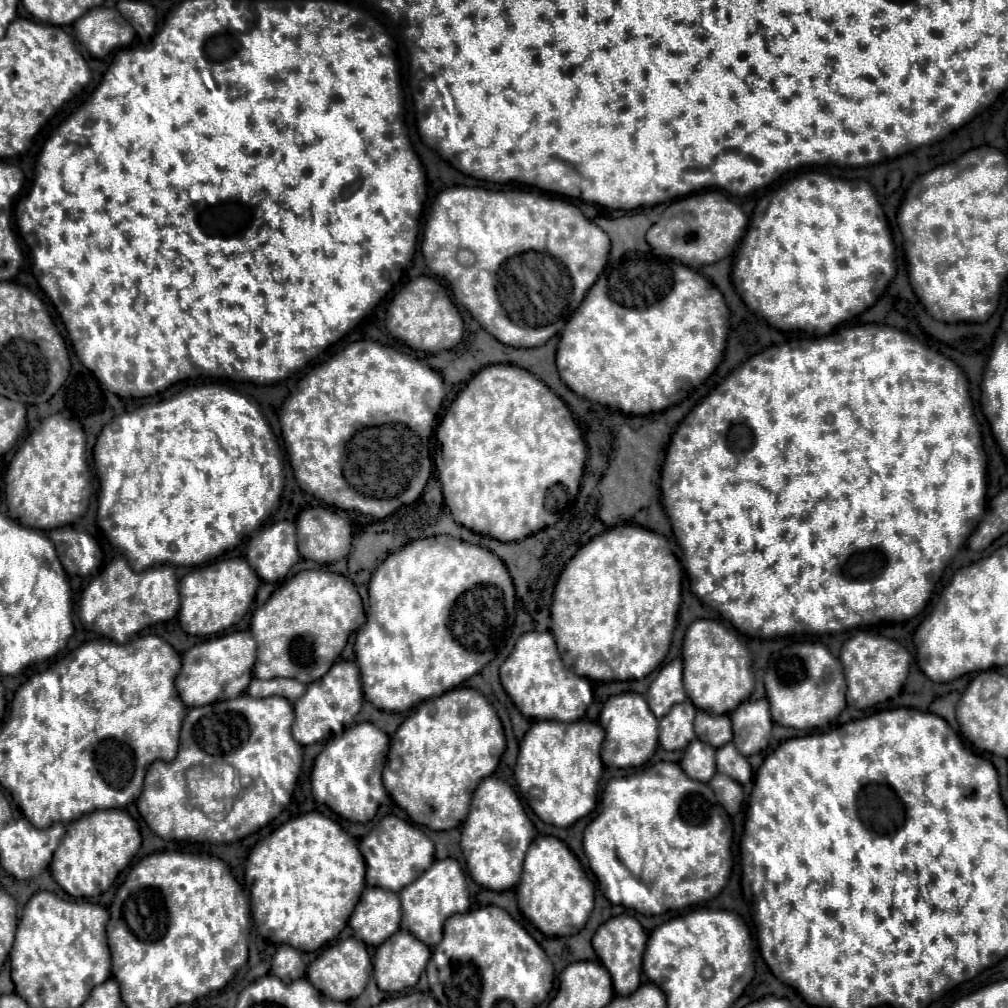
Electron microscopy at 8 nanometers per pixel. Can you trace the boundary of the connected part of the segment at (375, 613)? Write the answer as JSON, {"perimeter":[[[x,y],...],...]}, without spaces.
{"perimeter":[[[450,536],[416,540],[392,552],[372,574],[368,594],[368,620],[356,634],[354,652],[360,666],[364,698],[386,712],[410,712],[422,700],[444,694],[478,674],[496,656],[500,642],[514,626],[516,596],[504,562],[482,546]]]}

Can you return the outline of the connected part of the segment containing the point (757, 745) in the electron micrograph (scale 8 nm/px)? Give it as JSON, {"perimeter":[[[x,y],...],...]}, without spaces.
{"perimeter":[[[766,698],[742,702],[730,718],[734,726],[734,744],[744,756],[752,756],[768,746],[772,720]]]}

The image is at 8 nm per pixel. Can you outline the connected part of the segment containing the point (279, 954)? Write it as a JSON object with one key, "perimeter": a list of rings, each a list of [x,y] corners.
{"perimeter":[[[280,946],[274,954],[270,972],[280,980],[298,980],[306,974],[306,964],[302,962],[300,952],[296,948]]]}

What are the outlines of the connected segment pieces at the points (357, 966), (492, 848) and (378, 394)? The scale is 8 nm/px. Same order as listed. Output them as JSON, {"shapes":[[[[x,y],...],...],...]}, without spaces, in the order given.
{"shapes":[[[[356,938],[340,940],[338,944],[328,946],[320,952],[320,956],[308,966],[308,980],[318,988],[324,996],[330,996],[332,1000],[350,1000],[364,992],[366,982],[370,978],[370,956],[366,950],[366,944],[362,944]]],[[[496,776],[484,778],[474,792],[460,840],[472,880],[494,892],[516,888],[522,874],[522,860],[526,856],[526,848],[530,846],[532,834],[534,826],[524,814],[524,808],[514,788]]],[[[358,340],[358,342],[350,342],[342,352],[338,352],[336,356],[332,356],[328,362],[320,364],[318,368],[314,368],[306,378],[300,380],[298,390],[284,402],[282,412],[280,412],[280,426],[282,426],[282,438],[288,450],[288,458],[296,476],[298,486],[312,494],[314,498],[336,506],[340,510],[354,510],[360,514],[368,514],[374,518],[386,518],[390,516],[394,510],[398,510],[404,504],[410,504],[414,500],[420,498],[430,472],[432,472],[432,456],[430,456],[430,438],[434,432],[434,424],[436,424],[436,414],[444,402],[446,396],[446,388],[442,382],[442,376],[432,370],[424,361],[414,356],[400,352],[390,346],[385,346],[375,342],[374,340]]]]}

